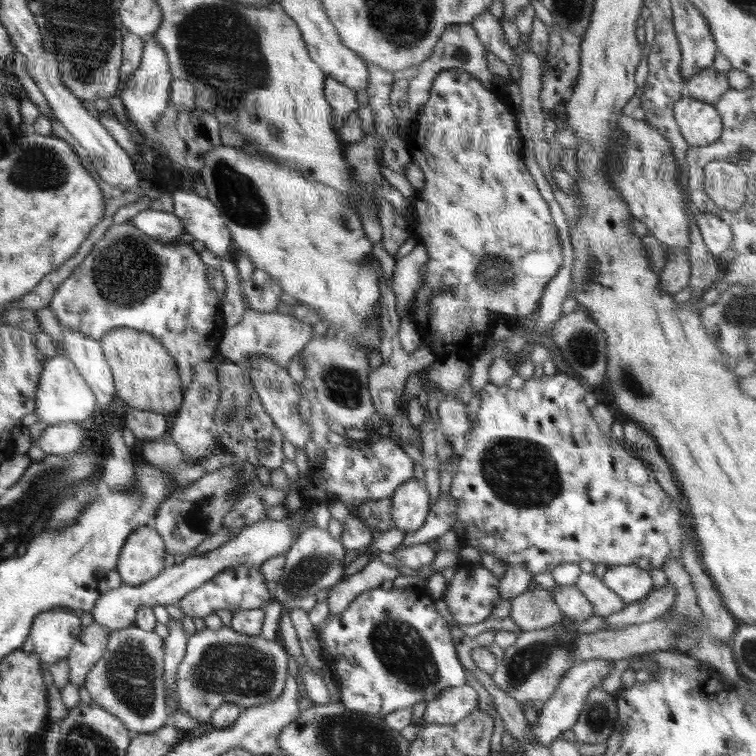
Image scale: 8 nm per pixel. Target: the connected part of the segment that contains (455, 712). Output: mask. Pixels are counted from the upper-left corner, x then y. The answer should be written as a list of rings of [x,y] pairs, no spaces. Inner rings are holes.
[[[466,684],[442,691],[434,700],[427,702],[423,718],[419,723],[454,724],[478,708],[478,693]]]

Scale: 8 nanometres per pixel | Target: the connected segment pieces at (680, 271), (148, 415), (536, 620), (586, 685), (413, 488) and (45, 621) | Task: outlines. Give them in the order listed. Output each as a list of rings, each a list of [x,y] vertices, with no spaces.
[[[676,251],[667,258],[667,263],[659,274],[660,290],[674,296],[689,284],[690,275],[689,258],[682,251]]]
[[[130,407],[123,417],[125,428],[130,429],[139,442],[157,439],[170,431],[171,420],[160,413]]]
[[[528,588],[512,599],[510,618],[522,631],[544,630],[556,622],[565,622],[562,611],[553,602],[549,589]]]
[[[585,660],[573,666],[558,683],[554,694],[544,703],[543,709],[537,716],[535,723],[530,724],[531,736],[537,744],[542,746],[550,746],[565,730],[578,720],[583,704],[586,702],[586,697],[589,692],[600,687],[603,680],[609,677],[609,674],[614,669],[614,660]]]
[[[413,478],[402,484],[391,497],[393,523],[406,534],[418,530],[427,519],[431,506],[426,489],[424,481]]]
[[[52,609],[39,615],[31,624],[33,652],[41,662],[65,660],[82,630],[81,620],[71,610]]]

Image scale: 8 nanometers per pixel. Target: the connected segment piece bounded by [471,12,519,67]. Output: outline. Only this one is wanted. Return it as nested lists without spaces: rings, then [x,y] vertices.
[[[490,12],[479,14],[471,22],[472,28],[476,31],[480,42],[485,46],[485,50],[492,52],[505,62],[509,67],[516,64],[519,67],[519,57],[516,51],[512,51],[506,42],[504,31],[498,15]]]

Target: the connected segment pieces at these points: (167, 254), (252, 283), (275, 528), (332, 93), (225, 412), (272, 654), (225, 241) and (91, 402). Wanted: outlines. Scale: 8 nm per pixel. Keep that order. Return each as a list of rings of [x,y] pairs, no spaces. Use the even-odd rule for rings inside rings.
[[[125,222],[124,224],[119,225],[110,225],[108,230],[104,233],[104,236],[102,236],[98,242],[94,243],[92,250],[84,257],[84,260],[56,289],[48,307],[53,310],[53,314],[57,316],[62,328],[68,327],[73,331],[81,332],[86,336],[91,336],[92,340],[100,340],[105,334],[108,334],[108,332],[112,329],[118,327],[134,328],[136,330],[150,333],[155,340],[158,340],[160,344],[164,345],[168,355],[173,359],[180,378],[180,384],[182,384],[182,388],[185,391],[186,388],[192,384],[192,378],[196,376],[196,363],[214,360],[214,357],[220,349],[220,343],[224,331],[227,329],[221,311],[219,294],[215,293],[213,286],[207,281],[208,269],[209,265],[204,262],[203,256],[200,256],[200,254],[194,251],[191,243],[180,243],[176,241],[173,241],[172,243],[161,243],[160,241],[154,240],[152,237],[145,235],[142,231],[134,227],[131,222]]]
[[[254,269],[248,280],[242,282],[243,296],[247,307],[254,312],[275,312],[283,290],[278,280],[270,277],[262,269]]]
[[[287,514],[281,520],[266,519],[259,523],[252,523],[241,528],[230,540],[220,547],[203,555],[187,556],[181,564],[174,564],[165,568],[155,579],[140,585],[120,585],[120,588],[110,589],[99,596],[92,608],[94,624],[108,628],[108,635],[135,625],[135,612],[143,606],[173,604],[180,600],[187,592],[193,591],[201,584],[208,582],[222,569],[247,566],[259,567],[265,560],[287,552],[295,541],[293,524],[297,520],[292,514]]]
[[[325,78],[323,95],[331,106],[333,125],[338,130],[345,123],[349,114],[360,107],[356,99],[356,91],[334,78]]]
[[[220,362],[216,364],[216,378],[218,378],[218,405],[214,411],[214,431],[222,448],[231,450],[239,462],[249,462],[254,471],[257,466],[264,466],[268,472],[275,468],[281,469],[284,457],[282,444],[284,438],[282,431],[278,429],[272,418],[265,412],[261,400],[253,388],[249,376],[244,368],[237,363]]]
[[[209,627],[201,632],[187,638],[187,647],[184,658],[176,671],[175,699],[177,700],[177,710],[190,714],[200,723],[211,720],[212,713],[223,704],[235,704],[239,706],[240,712],[253,706],[262,706],[271,700],[276,700],[285,690],[286,676],[288,676],[287,666],[289,654],[285,647],[278,640],[270,641],[264,636],[244,635],[230,627],[223,627],[213,630]]]
[[[174,192],[173,213],[185,224],[185,232],[205,244],[206,252],[224,257],[229,254],[232,237],[218,209],[193,192]]]
[[[55,356],[46,360],[36,389],[34,414],[38,416],[38,422],[46,422],[48,426],[68,423],[89,424],[92,416],[99,410],[96,401],[92,390],[67,357]]]

